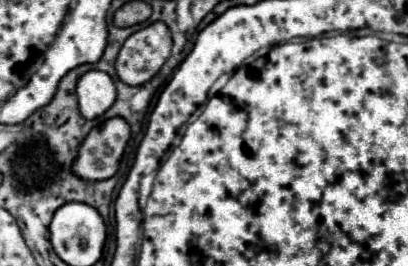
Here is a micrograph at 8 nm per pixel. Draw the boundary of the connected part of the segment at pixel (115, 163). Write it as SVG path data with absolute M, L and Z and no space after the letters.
M113 117L109 121L105 121L99 129L93 129L81 143L79 151L77 151L77 157L73 159L73 165L71 165L71 171L73 175L77 175L79 179L83 181L103 181L103 179L109 179L117 173L117 167L119 167L119 159L127 147L127 141L131 137L131 129L127 125L125 119L121 117Z

